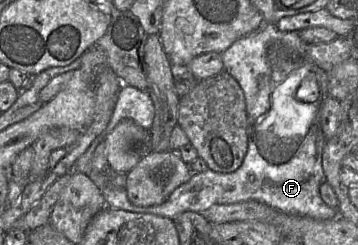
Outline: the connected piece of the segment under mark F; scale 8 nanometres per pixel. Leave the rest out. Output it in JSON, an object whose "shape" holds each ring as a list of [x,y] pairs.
{"shape":[[[263,22],[261,27],[238,39],[235,41],[227,50],[225,50],[221,56],[224,64],[224,70],[227,71],[229,74],[231,74],[237,82],[240,84],[245,100],[246,100],[246,111],[247,111],[247,121],[248,121],[248,150],[246,153],[246,156],[243,160],[242,165],[234,172],[230,173],[221,173],[216,172],[208,168],[205,171],[202,172],[193,172],[190,179],[181,184],[179,187],[177,187],[167,198],[165,202],[159,205],[155,206],[136,206],[133,205],[128,197],[127,193],[124,188],[109,188],[106,185],[107,179],[106,179],[106,172],[98,172],[95,171],[91,164],[91,153],[90,152],[84,152],[75,162],[74,164],[74,170],[79,171],[81,173],[86,174],[89,176],[94,183],[100,188],[102,191],[104,198],[105,198],[105,204],[107,207],[118,209],[118,210],[126,210],[129,212],[136,212],[136,213],[149,213],[154,214],[161,217],[166,217],[170,219],[174,219],[178,214],[181,214],[185,211],[193,211],[193,212],[203,212],[204,210],[208,209],[213,204],[230,204],[230,203],[237,203],[247,200],[256,200],[258,202],[265,203],[273,208],[279,209],[285,213],[289,214],[298,214],[303,216],[308,216],[314,219],[320,219],[320,220],[326,220],[326,219],[332,219],[338,216],[338,209],[333,209],[330,206],[328,206],[321,198],[319,187],[320,185],[326,181],[323,165],[322,165],[322,156],[323,156],[323,149],[324,145],[326,143],[326,138],[323,134],[321,123],[320,123],[320,111],[323,102],[325,99],[330,96],[328,91],[328,76],[327,72],[321,69],[317,64],[315,64],[311,58],[307,54],[307,47],[308,44],[305,43],[299,34],[299,31],[289,31],[289,32],[283,32],[278,29],[276,24]]]}

